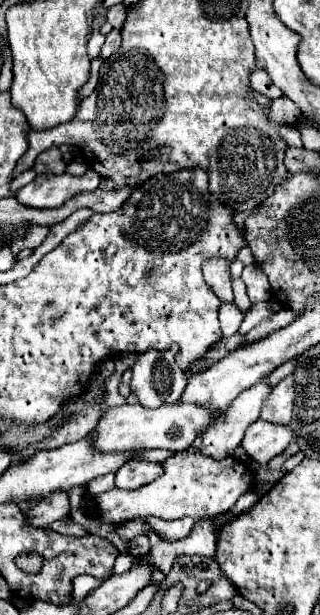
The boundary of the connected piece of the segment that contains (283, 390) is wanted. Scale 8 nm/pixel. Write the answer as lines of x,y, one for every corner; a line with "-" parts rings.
286,376
282,382
278,382
272,390
272,396
264,402
260,418
274,424
288,424
294,414
294,378

